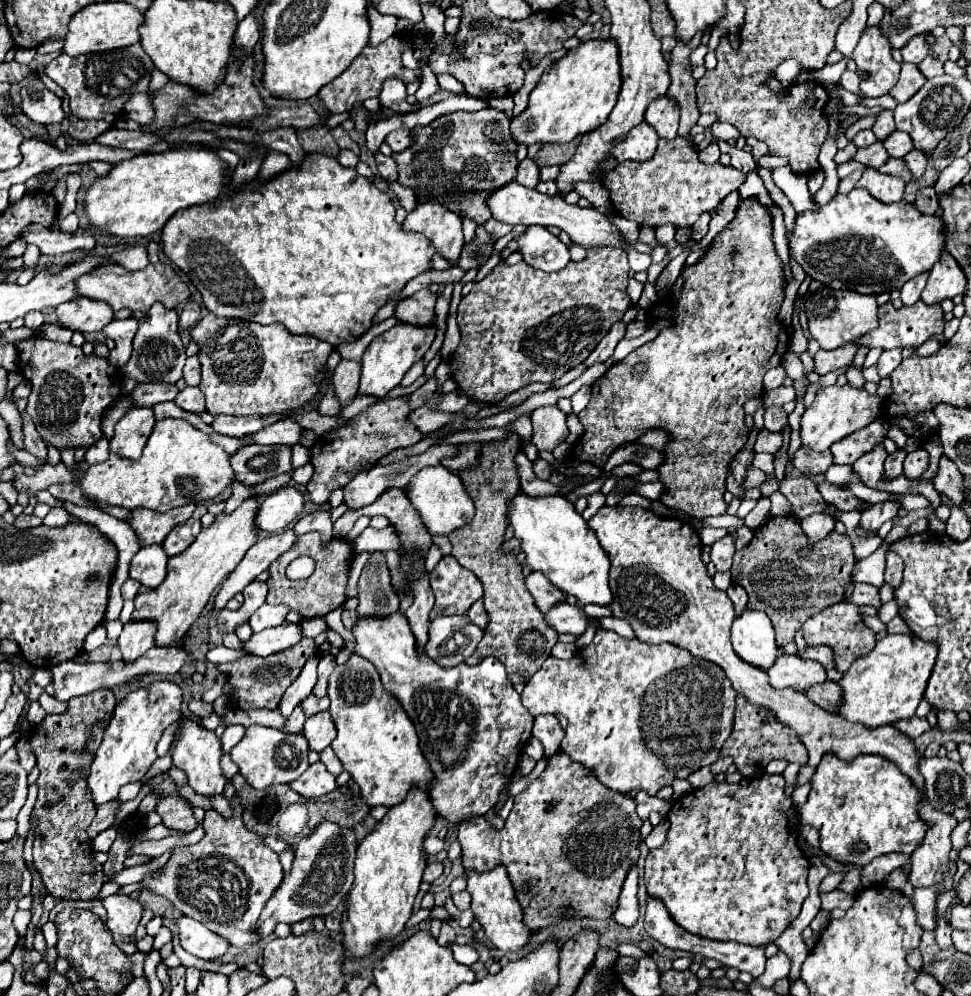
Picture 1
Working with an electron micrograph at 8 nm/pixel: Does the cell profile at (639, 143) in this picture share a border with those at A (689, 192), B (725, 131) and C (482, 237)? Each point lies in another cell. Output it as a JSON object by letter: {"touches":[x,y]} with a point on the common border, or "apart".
{"A":{"touches":[642,160]},"B":"apart","C":"apart"}

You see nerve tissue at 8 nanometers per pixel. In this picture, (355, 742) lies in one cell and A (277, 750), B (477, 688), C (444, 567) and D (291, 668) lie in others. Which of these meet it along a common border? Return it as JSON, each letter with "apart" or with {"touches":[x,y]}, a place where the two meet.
{"A":"apart","B":{"touches":[405,713]},"C":"apart","D":"apart"}

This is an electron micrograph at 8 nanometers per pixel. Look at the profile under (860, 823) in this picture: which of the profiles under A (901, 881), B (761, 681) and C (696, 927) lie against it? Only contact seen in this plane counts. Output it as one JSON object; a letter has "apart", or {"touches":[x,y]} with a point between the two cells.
{"A":"apart","B":{"touches":[900,770]},"C":{"touches":[799,817]}}

